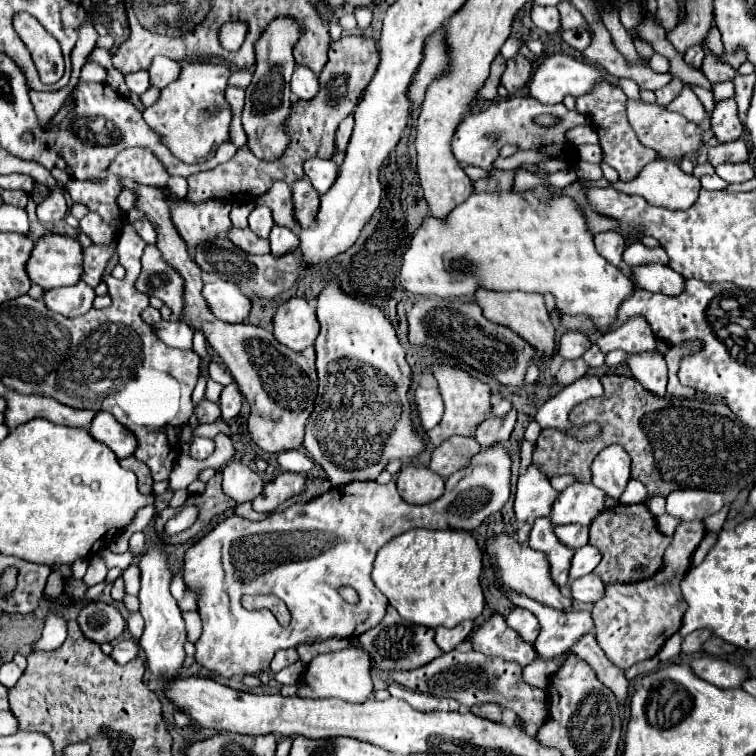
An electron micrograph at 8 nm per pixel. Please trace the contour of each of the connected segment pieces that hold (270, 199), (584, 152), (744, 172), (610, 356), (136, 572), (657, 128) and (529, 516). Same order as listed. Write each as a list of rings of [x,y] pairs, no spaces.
[[[274,183],[270,191],[266,191],[264,195],[256,197],[256,205],[264,205],[270,207],[272,211],[272,217],[274,217],[274,223],[276,225],[284,225],[292,231],[300,231],[298,223],[294,221],[294,207],[292,207],[292,193],[290,193],[290,187],[286,183]]]
[[[578,145],[576,147],[580,161],[590,161],[590,163],[602,163],[602,151],[598,145]]]
[[[724,163],[724,165],[718,165],[716,167],[716,173],[726,179],[728,183],[742,183],[746,179],[752,179],[754,177],[754,171],[748,163]]]
[[[613,350],[606,354],[605,364],[609,367],[625,364],[628,354],[622,350]]]
[[[130,565],[122,573],[122,579],[124,579],[126,595],[138,595],[138,589],[140,589],[140,569],[136,565]]]
[[[628,99],[626,111],[628,111],[630,125],[634,127],[640,143],[654,149],[664,159],[678,161],[680,157],[688,155],[690,151],[696,151],[702,145],[704,131],[700,127],[696,127],[692,121],[688,121],[684,115],[680,115],[680,113],[672,113],[666,107],[660,107],[656,103],[646,103],[642,99]]]
[[[530,465],[520,477],[514,495],[514,515],[520,523],[530,523],[536,517],[548,517],[556,499],[556,489],[536,465]]]

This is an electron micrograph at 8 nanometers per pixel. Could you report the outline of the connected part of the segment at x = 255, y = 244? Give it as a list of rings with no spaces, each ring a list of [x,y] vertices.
[[[230,227],[228,229],[228,239],[240,247],[246,253],[270,253],[270,245],[268,239],[260,239],[258,235],[254,235],[248,227],[246,229],[238,229],[238,227]]]

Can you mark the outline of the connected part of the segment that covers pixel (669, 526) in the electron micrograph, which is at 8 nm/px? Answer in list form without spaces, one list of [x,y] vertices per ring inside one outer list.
[[[664,513],[662,517],[658,517],[658,529],[660,529],[664,535],[672,535],[672,533],[676,531],[678,523],[680,523],[680,519],[676,519],[676,517],[668,515],[668,513]]]

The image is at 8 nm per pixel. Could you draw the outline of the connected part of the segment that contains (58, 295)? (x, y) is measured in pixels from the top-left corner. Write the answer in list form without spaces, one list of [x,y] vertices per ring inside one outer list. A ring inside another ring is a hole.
[[[78,281],[70,287],[56,287],[44,293],[44,303],[54,313],[60,313],[64,317],[80,317],[92,309],[96,293],[92,287],[88,287],[84,281]]]

